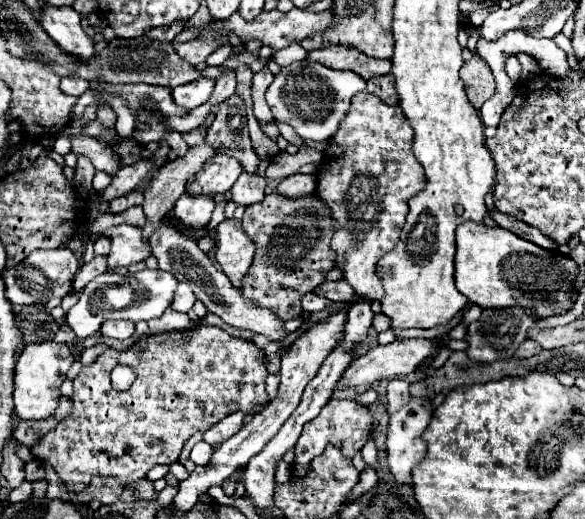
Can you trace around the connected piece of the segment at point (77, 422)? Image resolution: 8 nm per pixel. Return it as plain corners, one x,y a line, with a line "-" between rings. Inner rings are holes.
198,326
198,328
190,328
190,330
180,330
180,332
164,332
164,334
152,334
148,338
142,338
138,340
132,348
120,352
120,350
106,350
104,354
100,354
96,358
94,364
90,366
84,366
82,372
74,378
74,396
70,398
74,402
74,408
70,412
70,416
66,420
62,420
56,428
52,428
34,448
32,448
32,454
48,464
54,466
54,470
58,472
60,480
74,492
82,492
88,488
88,482
90,482
90,476
92,474
102,474
102,476
118,476
122,480
122,484
132,484
136,478
144,478
146,472
156,466
156,464
172,464
178,460
180,452
182,452
182,446
184,442
198,430
198,432
206,432
210,426
214,426
218,420
222,420
224,416
232,414
232,412
248,412
250,408
258,406
258,404
264,404
268,400
266,396
266,376
268,376
268,370
266,370
266,360
264,360
264,352
260,348
256,348
250,340
242,340
242,338
234,338
230,336
226,330
218,328
218,326
-
116,364
126,364
130,366
134,372
136,372
136,380
132,384
132,388
124,390
124,392
116,392
110,384
110,372

